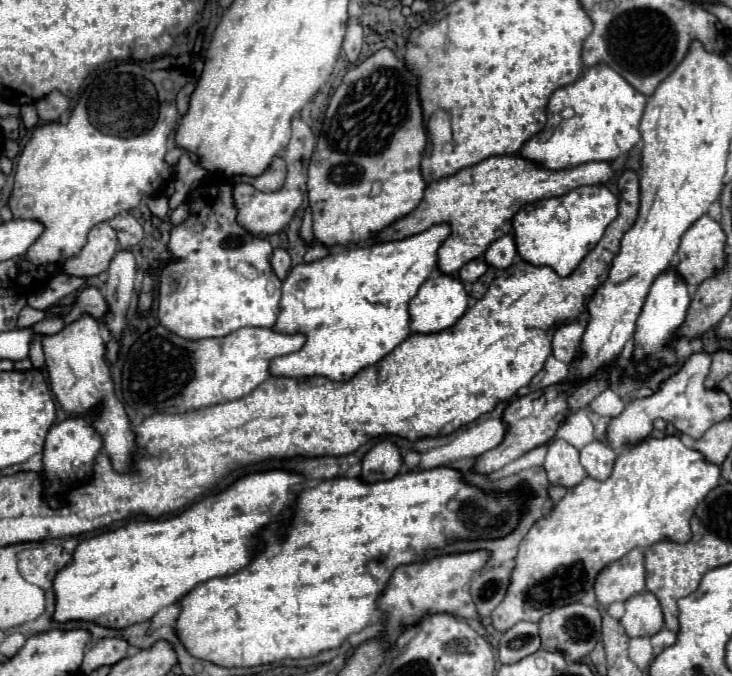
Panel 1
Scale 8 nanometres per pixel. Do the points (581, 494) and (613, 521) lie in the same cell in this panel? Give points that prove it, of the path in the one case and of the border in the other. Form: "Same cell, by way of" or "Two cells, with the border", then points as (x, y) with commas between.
Same cell, by way of (578, 510), (597, 528)

